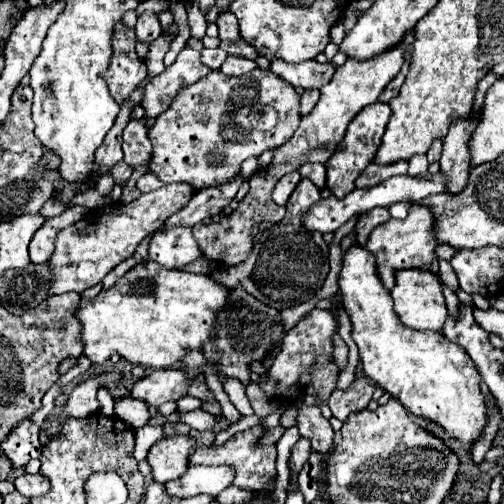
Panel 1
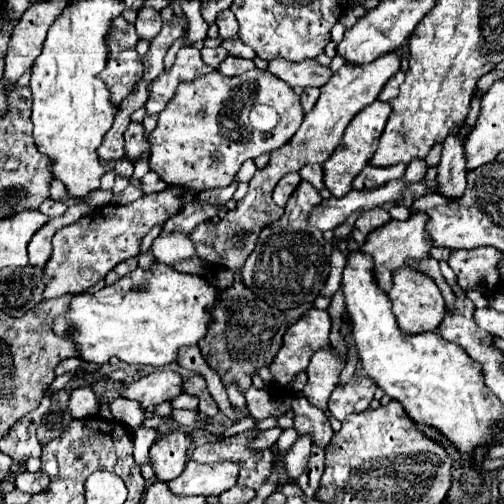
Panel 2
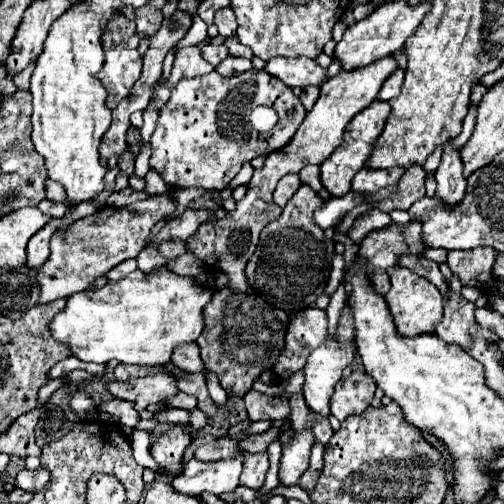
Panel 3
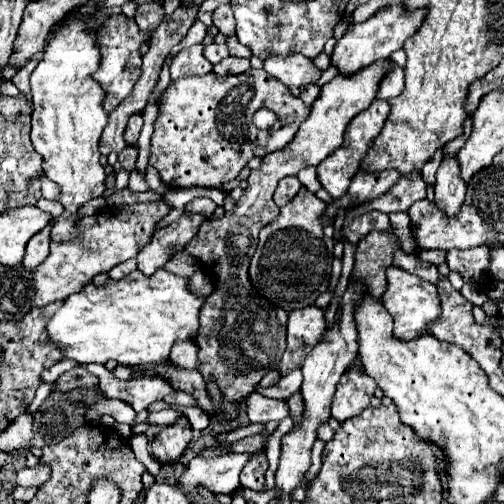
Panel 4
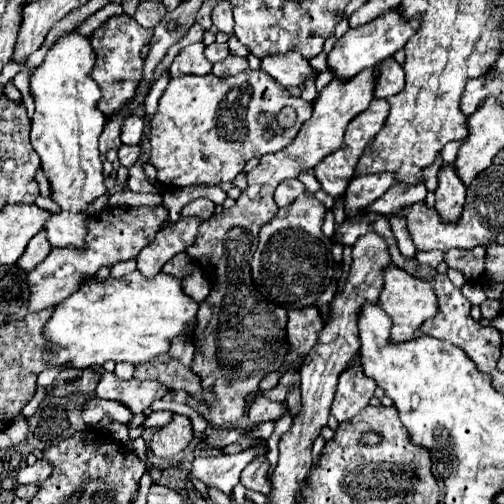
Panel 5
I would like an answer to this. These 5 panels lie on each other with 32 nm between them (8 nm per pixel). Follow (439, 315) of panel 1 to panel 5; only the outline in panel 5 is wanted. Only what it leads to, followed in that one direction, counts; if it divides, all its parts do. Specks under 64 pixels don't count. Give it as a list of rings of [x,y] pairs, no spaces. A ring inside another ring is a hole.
[[[390,264],[384,270],[384,290],[380,294],[378,304],[386,310],[386,314],[394,322],[392,336],[390,336],[392,342],[406,342],[406,340],[416,338],[420,326],[426,320],[434,318],[436,312],[438,312],[438,298],[434,294],[434,288],[428,282],[424,282],[424,280],[420,280],[420,278],[404,272],[402,268],[396,268],[394,264]]]

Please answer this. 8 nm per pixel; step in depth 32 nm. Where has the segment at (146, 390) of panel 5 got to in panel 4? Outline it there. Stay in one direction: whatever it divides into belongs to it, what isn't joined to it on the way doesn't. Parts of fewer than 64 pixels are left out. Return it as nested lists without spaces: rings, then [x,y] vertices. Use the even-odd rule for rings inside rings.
[[[88,364],[88,372],[96,374],[100,378],[100,390],[108,398],[118,398],[122,402],[128,402],[134,406],[136,412],[146,410],[152,402],[166,398],[168,394],[174,394],[174,386],[164,380],[162,376],[144,376],[144,378],[132,378],[132,380],[118,380],[112,372],[108,372],[104,366]]]

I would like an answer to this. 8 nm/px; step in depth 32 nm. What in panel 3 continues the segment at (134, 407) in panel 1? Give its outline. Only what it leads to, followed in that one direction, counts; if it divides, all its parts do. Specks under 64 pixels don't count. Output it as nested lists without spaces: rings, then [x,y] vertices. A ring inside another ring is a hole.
[[[114,398],[110,402],[100,404],[98,412],[102,412],[102,410],[110,412],[118,424],[124,424],[130,428],[134,428],[140,422],[140,412],[136,412],[136,406],[132,406],[132,402],[120,400],[120,398]]]

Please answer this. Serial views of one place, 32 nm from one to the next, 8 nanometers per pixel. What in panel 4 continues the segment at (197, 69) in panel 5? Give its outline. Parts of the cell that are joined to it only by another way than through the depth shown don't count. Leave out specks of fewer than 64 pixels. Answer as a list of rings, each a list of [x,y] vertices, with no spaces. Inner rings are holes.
[[[202,44],[180,50],[172,60],[172,82],[182,76],[196,76],[212,72],[212,64],[202,56]]]

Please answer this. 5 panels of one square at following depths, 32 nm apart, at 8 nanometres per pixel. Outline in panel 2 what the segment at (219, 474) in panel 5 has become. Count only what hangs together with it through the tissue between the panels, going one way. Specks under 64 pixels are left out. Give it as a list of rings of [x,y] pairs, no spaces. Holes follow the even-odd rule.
[[[188,462],[186,470],[168,482],[172,494],[178,496],[220,496],[236,484],[236,464],[196,464]]]

